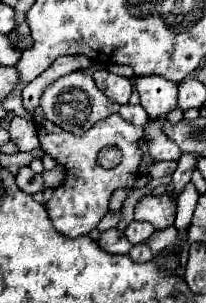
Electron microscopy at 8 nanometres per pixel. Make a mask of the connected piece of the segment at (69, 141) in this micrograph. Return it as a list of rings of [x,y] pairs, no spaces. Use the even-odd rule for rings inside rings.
[[[113,113],[111,117],[97,121],[85,135],[73,135],[51,121],[43,121],[37,125],[39,143],[43,151],[47,151],[57,163],[61,163],[67,169],[65,181],[55,189],[55,199],[47,201],[45,207],[55,229],[67,237],[81,237],[89,235],[101,217],[107,213],[109,197],[119,187],[133,187],[137,175],[139,175],[139,163],[141,163],[141,151],[137,147],[137,141],[143,137],[143,127],[133,127],[125,119],[121,119],[119,113]],[[103,147],[117,147],[121,151],[122,159],[119,167],[105,169],[99,165],[97,155]]]

